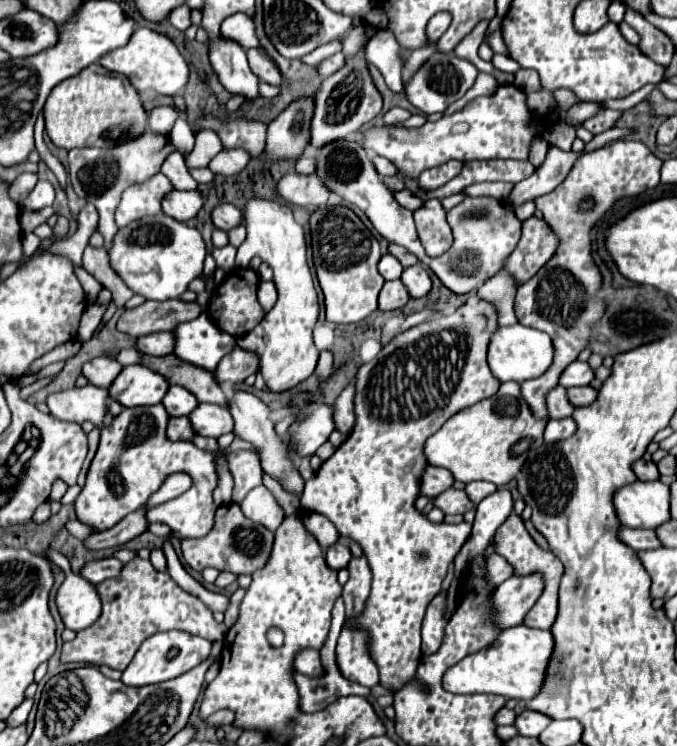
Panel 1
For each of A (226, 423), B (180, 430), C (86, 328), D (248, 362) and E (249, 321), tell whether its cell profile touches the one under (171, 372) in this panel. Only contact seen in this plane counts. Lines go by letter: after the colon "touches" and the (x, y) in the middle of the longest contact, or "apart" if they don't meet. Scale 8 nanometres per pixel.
A: touches (214, 403)
B: apart
C: apart
D: touches (216, 380)
E: apart

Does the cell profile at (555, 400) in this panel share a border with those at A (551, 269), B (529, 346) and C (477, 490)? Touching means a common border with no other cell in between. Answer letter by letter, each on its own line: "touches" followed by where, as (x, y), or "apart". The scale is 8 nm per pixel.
A: touches (545, 402)
B: apart
C: apart

